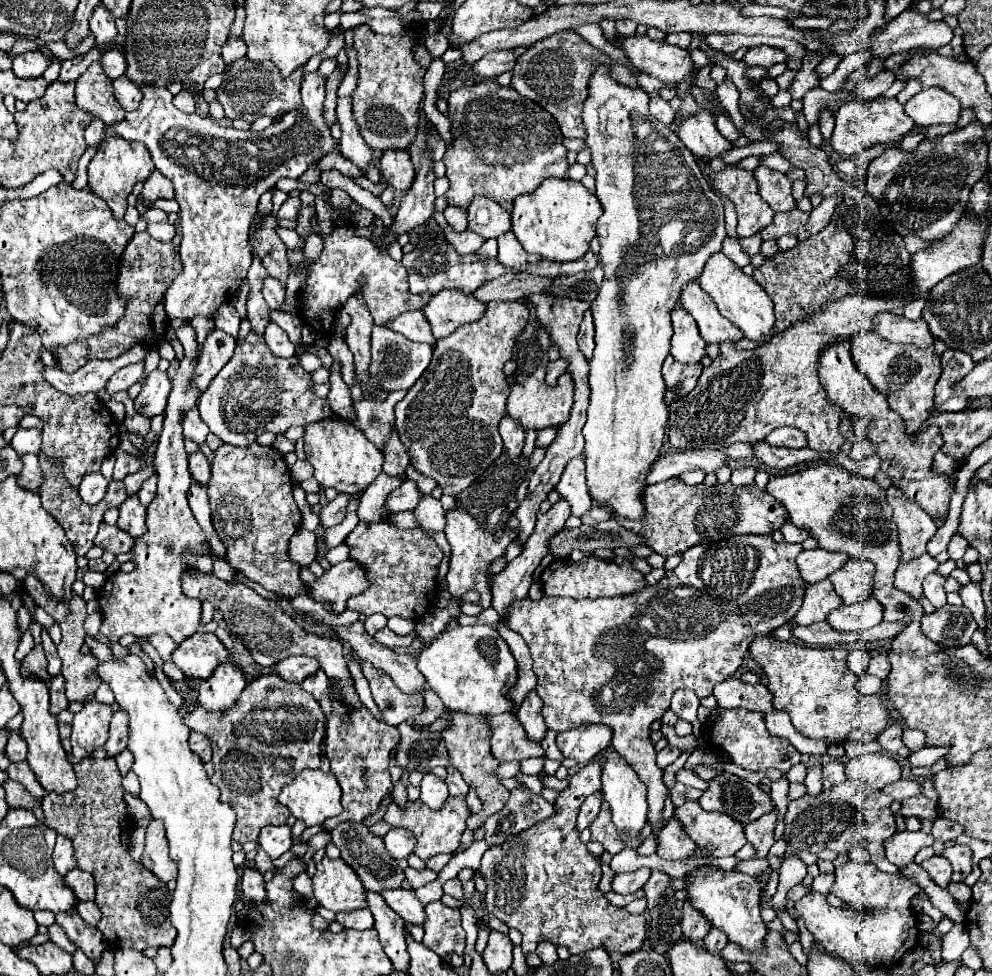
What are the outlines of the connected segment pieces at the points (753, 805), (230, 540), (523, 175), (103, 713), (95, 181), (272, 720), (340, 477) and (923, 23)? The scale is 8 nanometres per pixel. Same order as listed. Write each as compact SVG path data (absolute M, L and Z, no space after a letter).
M729 772L709 782L709 790L703 792L699 804L703 810L723 812L745 826L773 810L769 794L757 784L749 784Z
M223 444L213 454L215 454L211 462L213 474L211 480L207 482L207 494L213 526L221 542L227 546L227 560L231 562L231 566L241 570L249 580L257 582L265 590L279 592L287 598L295 596L301 590L301 578L299 578L299 564L289 558L289 540L301 526L301 512L293 500L291 474L283 454L271 446L261 444L251 444L249 448Z
M491 78L491 80L481 80L479 84L463 86L463 88L455 90L455 92L451 92L451 96L449 96L449 120L453 122L453 134L457 136L455 144L453 144L453 146L445 152L447 178L449 178L449 182L451 182L449 192L447 192L447 200L449 200L449 204L451 204L451 206L467 208L467 206L471 204L473 196L483 194L483 196L493 198L495 202L499 202L499 204L501 204L507 212L511 212L513 200L515 200L517 196L521 196L521 194L531 194L531 192L535 192L535 190L539 188L539 184L541 184L545 178L563 178L563 176L567 174L567 170L569 170L569 164L567 164L567 148L563 146L563 136L561 136L561 130L559 130L557 122L555 122L555 120L547 114L547 110L543 110L539 104L535 104L535 102L531 102L531 100L527 100L527 98L519 96L519 92L515 92L511 86L509 86L509 88L501 86L501 84L499 84L497 80L493 80L493 78Z
M97 700L87 702L79 714L73 718L73 732L71 732L71 756L73 762L79 762L93 754L99 746L107 742L109 736L109 720L111 720L111 706L99 704Z
M109 138L103 142L103 146L95 154L95 158L89 162L87 186L95 196L99 196L107 202L107 206L115 214L115 220L123 220L129 192L133 190L135 182L145 180L153 170L155 170L155 164L151 164L151 156L149 156L147 148L143 148L143 144L127 142L123 138Z
M265 674L255 678L245 686L239 700L227 710L227 712L207 712L205 708L199 708L199 704L193 708L193 712L183 720L187 728L205 734L211 740L213 748L213 764L215 774L211 776L211 782L219 786L221 800L231 804L231 808L237 814L233 840L243 844L249 840L257 840L257 834L263 826L269 824L285 824L289 818L289 810L283 808L277 802L277 796L285 784L289 784L301 770L305 768L319 768L321 766L321 744L325 734L325 714L321 712L317 700L307 694L299 684L285 682L275 674Z
M341 418L325 420L319 424L311 424L305 430L305 454L307 460L315 468L315 478L325 488L335 488L343 494L359 494L365 492L367 486L381 474L383 454L375 444L363 436L351 422Z
M905 10L901 16L891 20L887 28L867 40L873 56L891 56L907 52L911 48L931 48L949 44L953 30L945 22L931 22L917 10Z

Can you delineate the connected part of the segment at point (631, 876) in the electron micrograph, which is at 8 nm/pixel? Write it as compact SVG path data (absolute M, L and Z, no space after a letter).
M641 868L635 872L627 872L627 874L617 874L613 880L613 892L633 894L645 886L645 882L649 880L649 874L651 874L649 868Z

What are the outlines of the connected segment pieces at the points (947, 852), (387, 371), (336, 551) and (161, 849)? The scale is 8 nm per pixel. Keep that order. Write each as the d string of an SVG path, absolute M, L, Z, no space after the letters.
M949 846L941 852L941 856L945 856L951 866L953 866L953 874L951 874L951 882L965 882L965 878L971 872L971 848L969 846Z
M373 328L373 338L371 338L371 374L373 378L379 380L379 384L387 390L401 390L401 388L411 388L419 376L425 372L425 368L431 362L433 356L433 348L429 344L419 344L419 342L411 342L411 340L403 340L401 334L389 330L389 328Z
M345 543L339 544L334 548L331 548L325 555L325 559L328 560L332 565L335 565L343 560L348 559L349 548Z
M151 820L145 838L145 850L141 856L141 864L151 870L161 882L175 880L177 864L169 858L169 844L165 838L165 828L161 820Z

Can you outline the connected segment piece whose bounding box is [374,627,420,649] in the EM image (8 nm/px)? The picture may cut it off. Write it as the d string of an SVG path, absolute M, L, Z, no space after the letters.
M385 627L374 635L377 642L393 649L394 647L408 647L415 639L420 639L416 630L413 630L405 636L399 636Z

